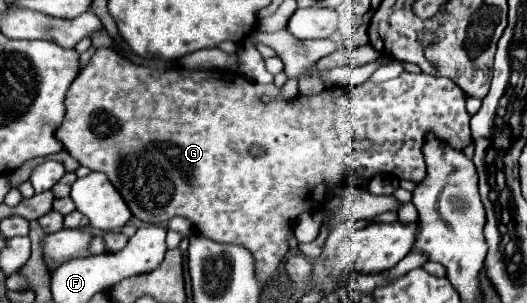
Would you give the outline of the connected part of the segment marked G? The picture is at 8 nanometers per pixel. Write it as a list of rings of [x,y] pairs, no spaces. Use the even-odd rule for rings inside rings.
[[[99,48],[93,58],[89,60],[89,64],[79,72],[79,76],[73,80],[67,98],[65,98],[65,106],[67,106],[67,114],[63,124],[57,130],[57,138],[63,142],[65,150],[81,164],[87,166],[89,170],[99,170],[105,172],[109,176],[109,180],[113,182],[113,186],[119,190],[119,194],[123,196],[123,200],[127,202],[131,214],[147,224],[161,224],[161,222],[169,222],[173,216],[183,216],[187,220],[193,222],[193,226],[197,228],[197,232],[205,238],[211,238],[215,242],[221,244],[237,244],[237,246],[245,246],[253,252],[257,268],[255,268],[255,276],[263,286],[275,286],[277,278],[281,274],[279,264],[281,258],[287,252],[287,242],[289,238],[293,238],[293,222],[301,216],[301,212],[313,212],[324,209],[324,203],[327,194],[341,186],[343,182],[349,180],[351,170],[355,178],[367,178],[367,182],[379,174],[393,174],[399,180],[411,180],[415,184],[419,184],[425,178],[425,156],[421,152],[427,134],[435,134],[439,140],[445,140],[451,148],[457,150],[465,150],[473,138],[469,132],[469,120],[471,114],[465,108],[467,96],[465,92],[453,84],[453,80],[449,78],[437,78],[437,76],[429,76],[429,74],[409,74],[403,72],[401,76],[387,80],[387,82],[365,82],[359,86],[347,86],[347,88],[325,88],[319,94],[299,94],[297,98],[283,98],[281,96],[281,88],[275,84],[257,84],[247,80],[245,76],[241,76],[239,72],[229,72],[225,70],[187,70],[187,69],[174,69],[167,70],[165,74],[161,70],[149,68],[149,66],[137,66],[133,62],[129,62],[127,58],[119,56],[115,50],[109,48]],[[263,92],[269,92],[271,102],[263,104],[259,100],[259,96]],[[251,148],[263,148],[263,154],[251,154]]]

